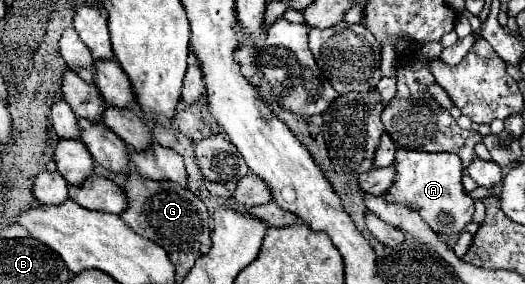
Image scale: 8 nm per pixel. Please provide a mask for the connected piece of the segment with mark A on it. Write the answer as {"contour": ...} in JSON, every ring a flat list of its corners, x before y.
{"contour":[[397,150,395,154,397,180,393,188,385,194,389,202,405,204,421,214,421,218,437,232,437,234,455,234,463,232,465,226,473,218,473,198,463,190,463,162,459,156,449,152,429,154,417,150]]}

